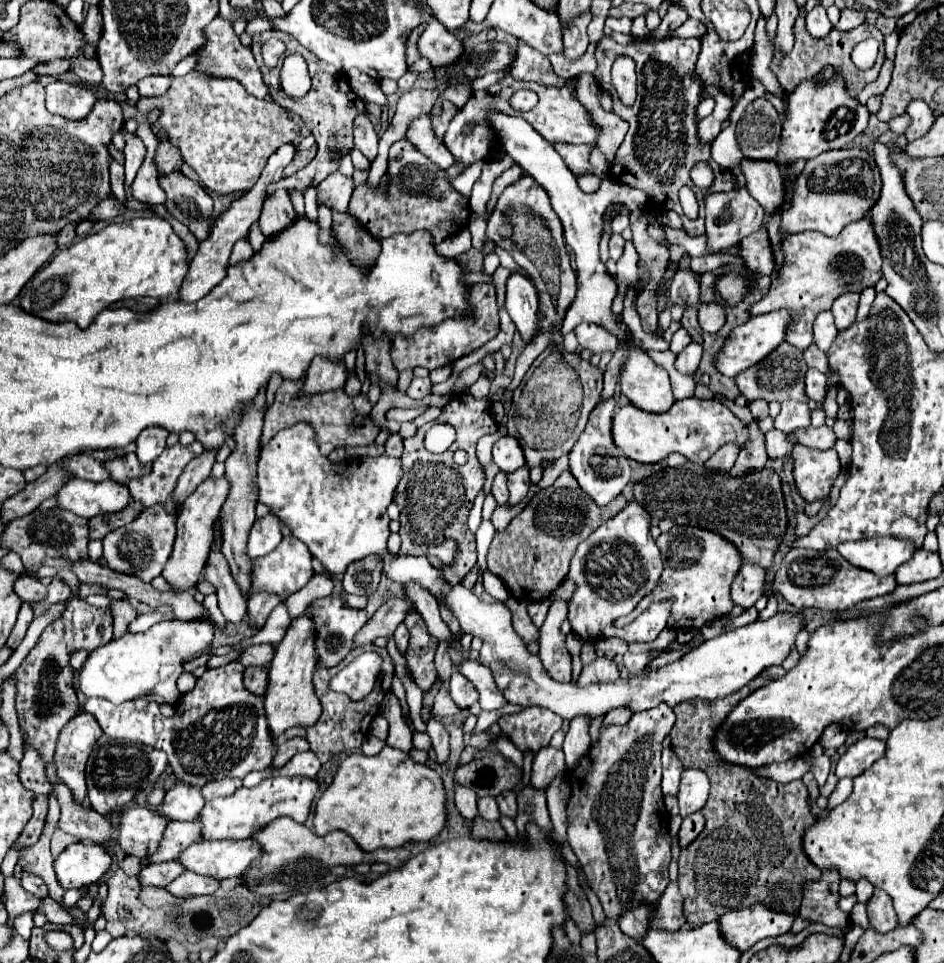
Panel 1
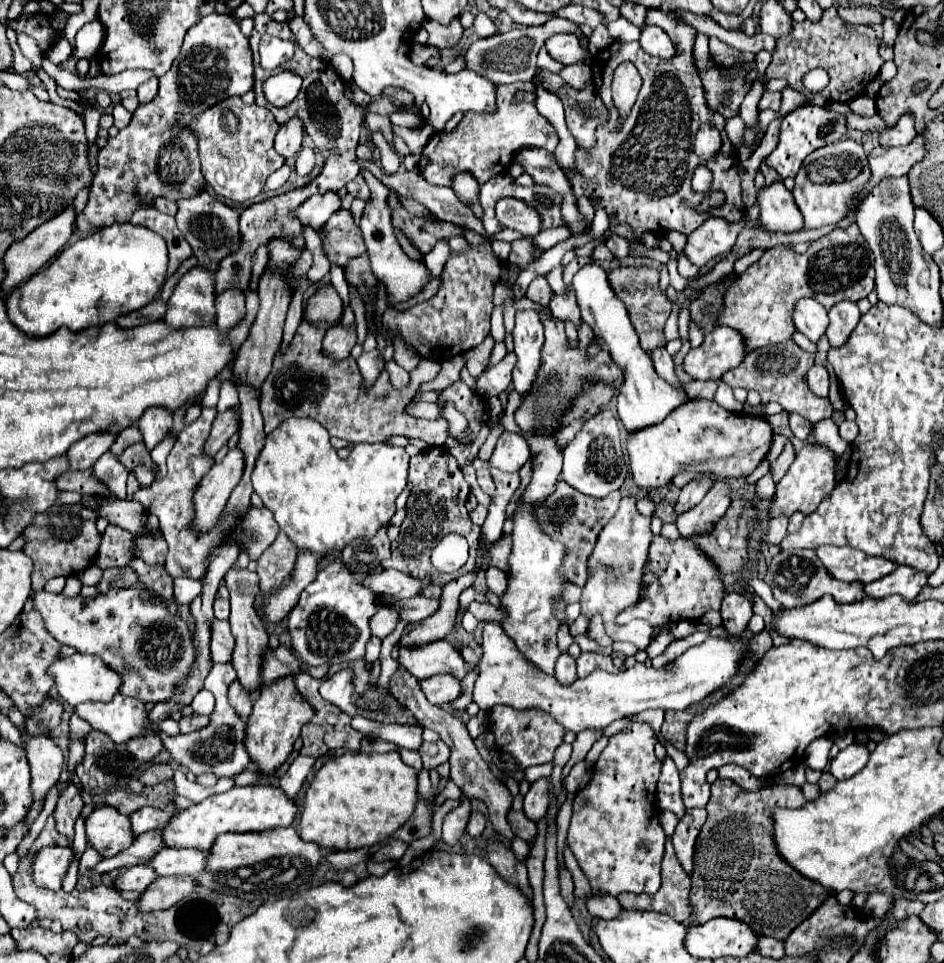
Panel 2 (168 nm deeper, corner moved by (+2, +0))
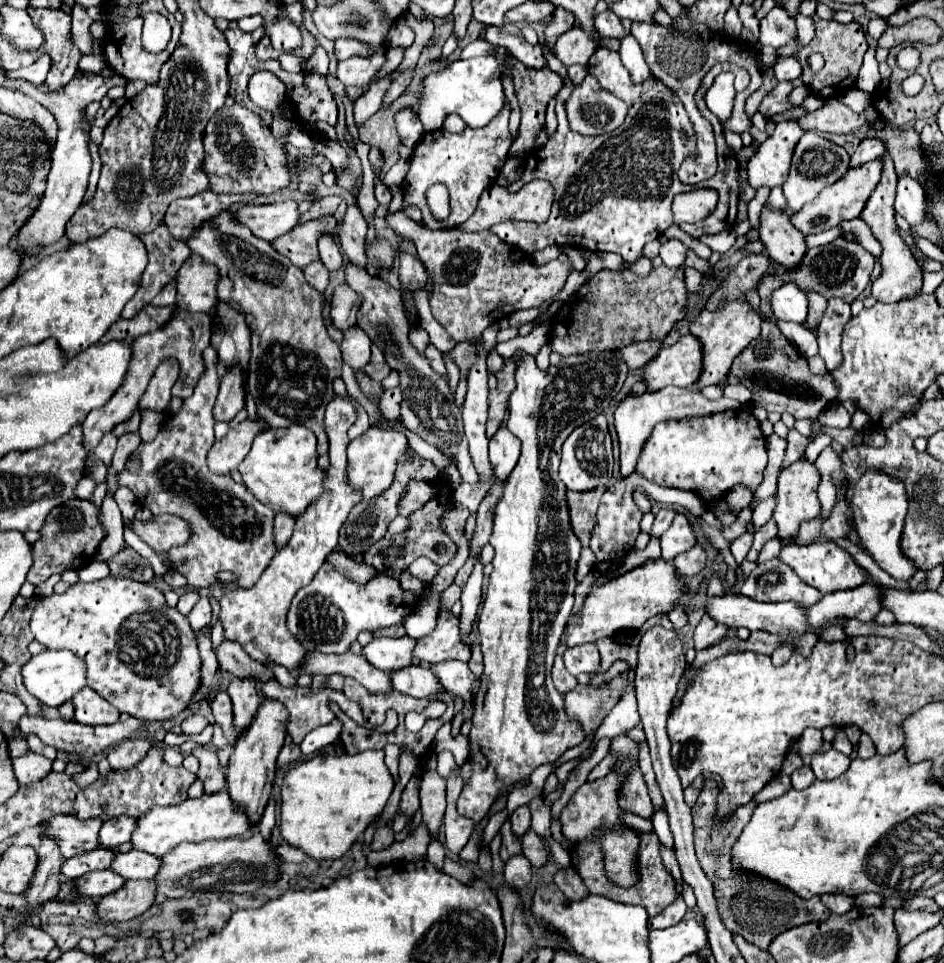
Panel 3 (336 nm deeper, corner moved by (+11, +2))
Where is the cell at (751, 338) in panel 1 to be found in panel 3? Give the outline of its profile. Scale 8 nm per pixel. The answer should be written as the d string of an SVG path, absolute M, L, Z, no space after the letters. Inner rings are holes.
M682 336L674 346L662 348L660 356L642 368L640 378L646 382L648 392L666 386L690 388L702 370L702 344L692 336Z

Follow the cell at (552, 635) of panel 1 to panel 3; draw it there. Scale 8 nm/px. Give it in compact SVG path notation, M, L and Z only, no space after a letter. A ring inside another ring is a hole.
M556 656L556 660L554 660L552 678L554 678L554 686L556 686L562 694L570 692L570 688L572 688L572 686L576 686L576 678L574 678L572 674L568 674L568 672L566 672L562 656Z

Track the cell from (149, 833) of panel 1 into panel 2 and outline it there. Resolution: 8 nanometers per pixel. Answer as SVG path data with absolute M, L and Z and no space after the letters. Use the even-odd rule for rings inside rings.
M113 806L95 808L87 816L85 826L87 840L103 858L111 858L127 850L135 840L133 828L129 826L129 816L121 814L119 810L113 810Z

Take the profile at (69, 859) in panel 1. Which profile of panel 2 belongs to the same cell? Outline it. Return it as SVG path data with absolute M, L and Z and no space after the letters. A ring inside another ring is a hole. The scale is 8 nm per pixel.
M49 846L41 848L37 852L37 858L33 862L33 880L37 886L49 888L49 890L61 890L63 878L67 874L67 868L71 866L75 858L75 850L71 846Z

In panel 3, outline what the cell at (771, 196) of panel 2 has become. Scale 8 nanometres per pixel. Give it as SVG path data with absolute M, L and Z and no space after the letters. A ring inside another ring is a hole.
M762 210L760 240L764 242L772 262L784 268L796 268L808 250L804 234L790 224L790 216L784 210Z

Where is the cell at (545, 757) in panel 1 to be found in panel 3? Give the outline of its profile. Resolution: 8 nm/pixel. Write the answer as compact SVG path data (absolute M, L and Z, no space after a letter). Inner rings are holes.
M520 806L512 816L510 816L510 824L512 824L512 832L520 838L524 836L524 832L530 828L530 810L528 806Z

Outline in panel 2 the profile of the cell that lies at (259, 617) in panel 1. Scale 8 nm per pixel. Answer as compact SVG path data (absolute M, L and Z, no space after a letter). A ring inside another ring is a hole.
M279 532L275 542L257 560L259 588L263 594L271 594L291 576L295 556L297 556L295 544L285 536L285 532Z

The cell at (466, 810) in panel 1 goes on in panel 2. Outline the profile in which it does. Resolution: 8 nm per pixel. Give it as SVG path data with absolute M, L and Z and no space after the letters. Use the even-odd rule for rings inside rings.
M461 802L457 808L453 808L445 820L443 820L443 842L453 846L459 842L459 838L467 832L467 822L471 816L471 802Z

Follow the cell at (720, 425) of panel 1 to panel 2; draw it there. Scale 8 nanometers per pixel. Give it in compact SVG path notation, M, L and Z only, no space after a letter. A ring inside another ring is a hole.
M687 400L657 426L627 434L627 454L633 480L639 488L661 488L683 470L715 472L717 478L751 474L767 456L773 430L765 418L735 414L713 400Z

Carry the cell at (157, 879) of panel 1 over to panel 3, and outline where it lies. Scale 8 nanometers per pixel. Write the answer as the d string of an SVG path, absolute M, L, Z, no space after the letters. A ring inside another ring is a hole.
M100 870L100 872L88 872L76 878L72 884L74 884L74 894L98 898L116 892L124 884L124 878L114 874L112 870Z

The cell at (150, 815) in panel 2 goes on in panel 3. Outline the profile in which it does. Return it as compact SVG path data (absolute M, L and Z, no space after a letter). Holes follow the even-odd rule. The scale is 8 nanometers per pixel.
M118 816L118 818L104 822L100 828L100 834L98 834L100 846L108 848L108 850L116 850L120 844L130 840L134 826L136 826L136 820L128 818L128 816Z

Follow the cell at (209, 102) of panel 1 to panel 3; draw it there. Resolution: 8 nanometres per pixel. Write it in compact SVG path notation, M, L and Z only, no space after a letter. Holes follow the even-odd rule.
M240 104L224 106L210 118L204 132L204 170L214 192L268 196L290 184L286 146L274 140L258 114Z

